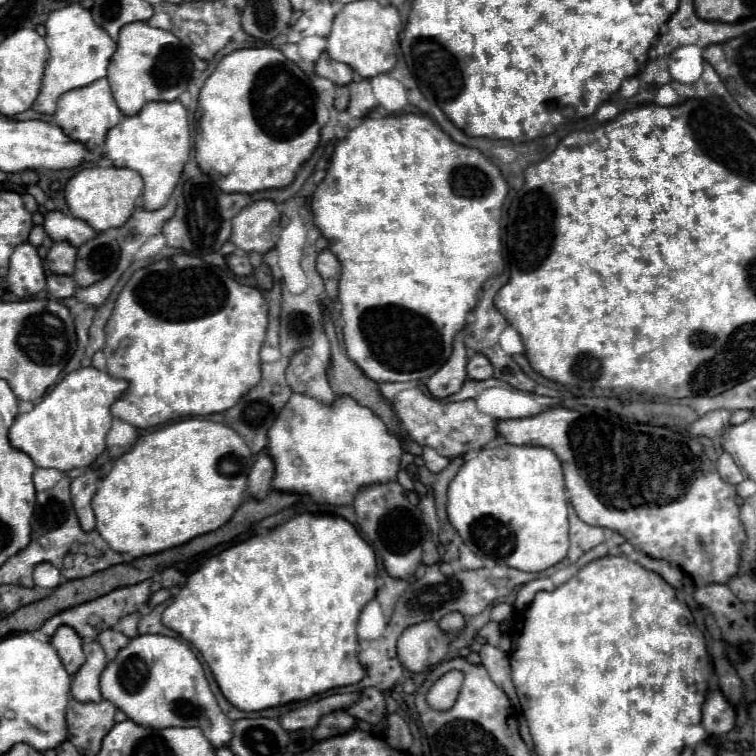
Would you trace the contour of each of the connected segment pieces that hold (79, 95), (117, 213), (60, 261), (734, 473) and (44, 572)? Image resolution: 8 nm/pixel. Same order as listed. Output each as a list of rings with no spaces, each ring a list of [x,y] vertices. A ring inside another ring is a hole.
[[[101,79],[101,81],[95,81],[87,87],[81,87],[81,89],[71,89],[67,93],[63,93],[57,101],[57,111],[53,115],[53,121],[75,141],[81,141],[83,145],[87,145],[89,149],[93,147],[99,147],[105,143],[105,135],[107,131],[119,123],[121,119],[121,111],[113,99],[113,93],[111,93],[111,87],[107,83],[107,79]]]
[[[89,167],[73,175],[65,187],[65,201],[71,213],[87,221],[93,229],[105,231],[111,227],[121,227],[133,215],[137,199],[143,193],[143,179],[137,171],[125,167]]]
[[[55,241],[47,253],[47,267],[57,275],[71,275],[75,267],[77,247],[69,241]]]
[[[723,453],[717,461],[717,471],[721,473],[721,479],[723,481],[729,481],[731,485],[737,485],[745,479],[745,473],[735,465],[733,457],[729,453]]]
[[[39,563],[33,571],[33,579],[37,587],[51,587],[55,589],[61,583],[61,573],[51,563]]]

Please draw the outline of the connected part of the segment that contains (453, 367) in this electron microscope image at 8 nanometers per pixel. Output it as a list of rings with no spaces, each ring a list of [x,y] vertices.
[[[455,341],[453,355],[449,357],[449,361],[427,381],[431,395],[437,399],[443,399],[457,393],[467,379],[465,365],[467,365],[467,349],[463,341]]]

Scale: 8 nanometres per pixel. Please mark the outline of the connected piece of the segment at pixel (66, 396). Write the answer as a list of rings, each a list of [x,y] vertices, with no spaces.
[[[81,367],[69,375],[65,375],[43,399],[39,399],[33,411],[17,415],[15,423],[9,429],[9,441],[15,449],[27,453],[37,467],[53,467],[59,471],[69,471],[75,467],[89,467],[103,451],[105,437],[111,429],[111,405],[121,397],[121,393],[129,387],[125,379],[111,377],[107,371],[99,371],[95,367]]]

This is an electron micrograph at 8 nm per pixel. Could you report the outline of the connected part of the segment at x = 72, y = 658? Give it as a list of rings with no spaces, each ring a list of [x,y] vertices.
[[[61,625],[61,629],[57,629],[57,633],[51,637],[51,645],[59,653],[67,673],[73,675],[85,663],[83,639],[77,637],[77,633],[69,629],[69,625]]]

